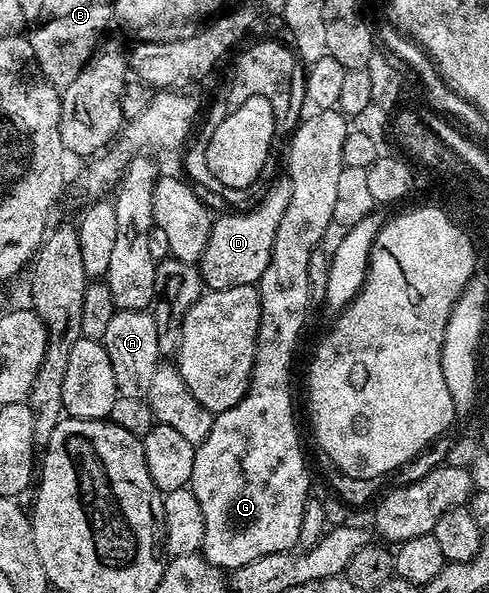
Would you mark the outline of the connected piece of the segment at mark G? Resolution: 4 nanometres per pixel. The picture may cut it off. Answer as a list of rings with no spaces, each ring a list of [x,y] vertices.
[[[338,108],[321,109],[310,114],[295,129],[295,134],[291,137],[291,146],[287,149],[287,169],[286,176],[291,178],[291,198],[289,207],[285,207],[285,215],[281,215],[281,223],[277,227],[277,235],[273,239],[273,251],[269,259],[269,267],[261,275],[257,282],[259,300],[261,301],[261,319],[259,320],[259,338],[255,348],[255,366],[251,372],[251,382],[247,388],[247,393],[237,404],[229,407],[225,411],[214,414],[209,435],[195,446],[195,458],[193,459],[193,473],[189,488],[197,499],[201,507],[201,515],[205,519],[205,535],[203,536],[203,547],[201,556],[210,565],[224,571],[230,571],[241,567],[245,563],[253,563],[253,559],[261,559],[261,555],[273,555],[274,553],[286,553],[294,550],[299,545],[301,535],[301,519],[305,514],[305,507],[311,492],[311,477],[307,474],[307,461],[303,458],[303,449],[299,446],[299,429],[295,426],[295,409],[291,406],[291,356],[295,353],[295,344],[299,341],[299,332],[303,329],[303,324],[307,321],[307,311],[309,311],[309,255],[311,250],[320,248],[324,244],[323,236],[327,233],[327,228],[333,225],[333,203],[337,200],[337,179],[343,170],[343,148],[345,139],[349,132],[348,118],[339,112]]]

